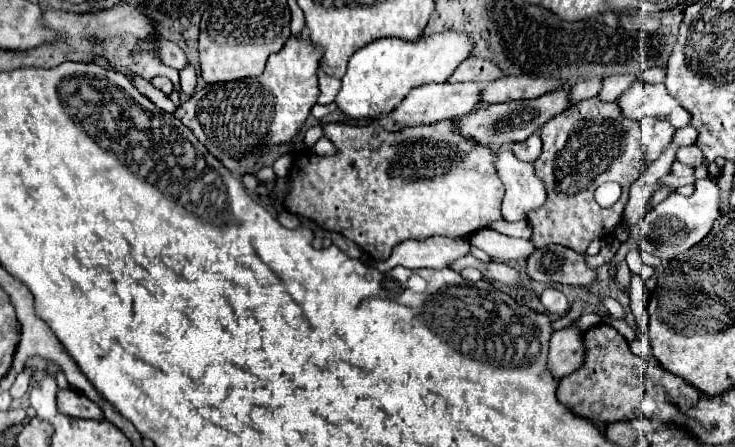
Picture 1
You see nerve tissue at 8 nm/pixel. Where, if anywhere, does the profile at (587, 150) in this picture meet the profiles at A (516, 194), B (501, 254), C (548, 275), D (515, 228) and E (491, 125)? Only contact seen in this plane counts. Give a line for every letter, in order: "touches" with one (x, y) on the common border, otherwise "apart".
A: touches (543, 186)
B: touches (534, 243)
C: touches (563, 245)
D: touches (531, 226)
E: touches (554, 116)

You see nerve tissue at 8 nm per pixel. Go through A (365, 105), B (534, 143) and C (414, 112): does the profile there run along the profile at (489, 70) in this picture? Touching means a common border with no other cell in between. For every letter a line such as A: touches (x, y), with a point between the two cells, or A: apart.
A: touches (458, 66)
B: apart
C: touches (464, 81)

